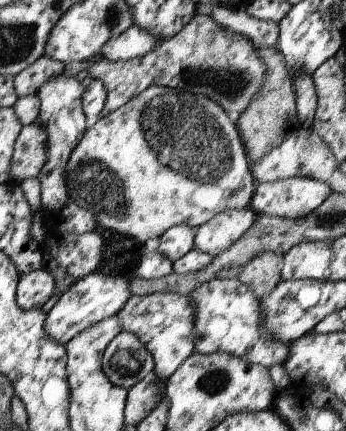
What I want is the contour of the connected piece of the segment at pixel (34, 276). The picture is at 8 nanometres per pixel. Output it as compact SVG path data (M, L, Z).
M40 267L26 276L21 276L17 285L16 301L25 310L40 309L55 291L54 279Z

